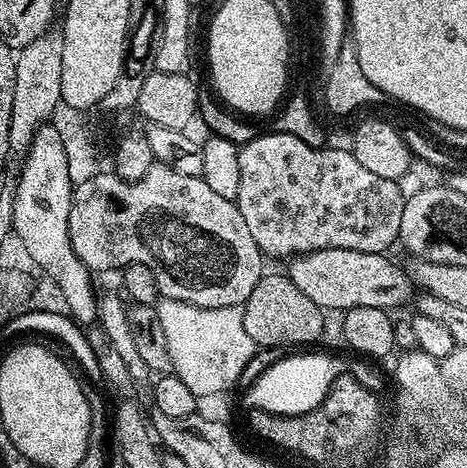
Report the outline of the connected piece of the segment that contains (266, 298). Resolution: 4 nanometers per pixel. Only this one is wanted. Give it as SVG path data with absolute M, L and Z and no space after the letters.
M263 273L262 278L252 288L252 296L241 305L244 316L244 328L252 336L255 347L290 346L286 348L306 348L322 334L326 326L327 315L296 284L292 284L289 273Z

